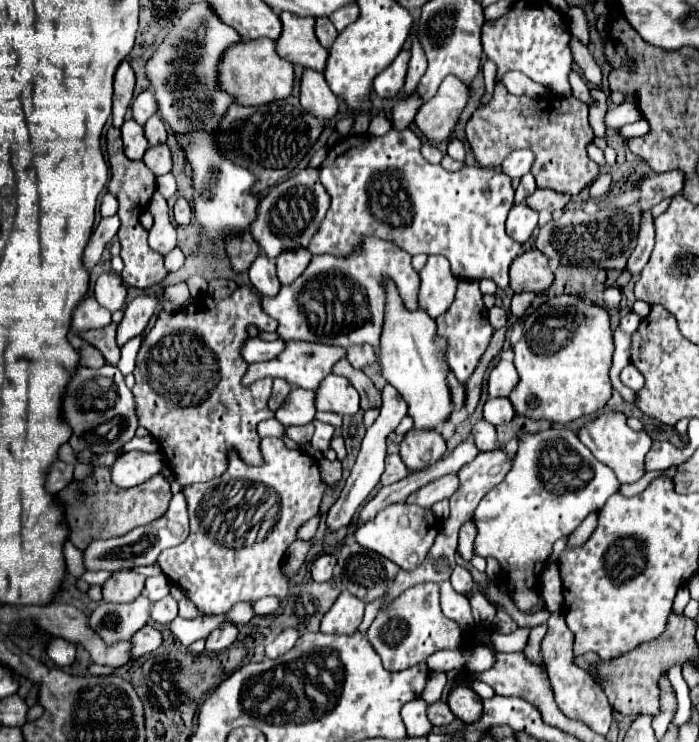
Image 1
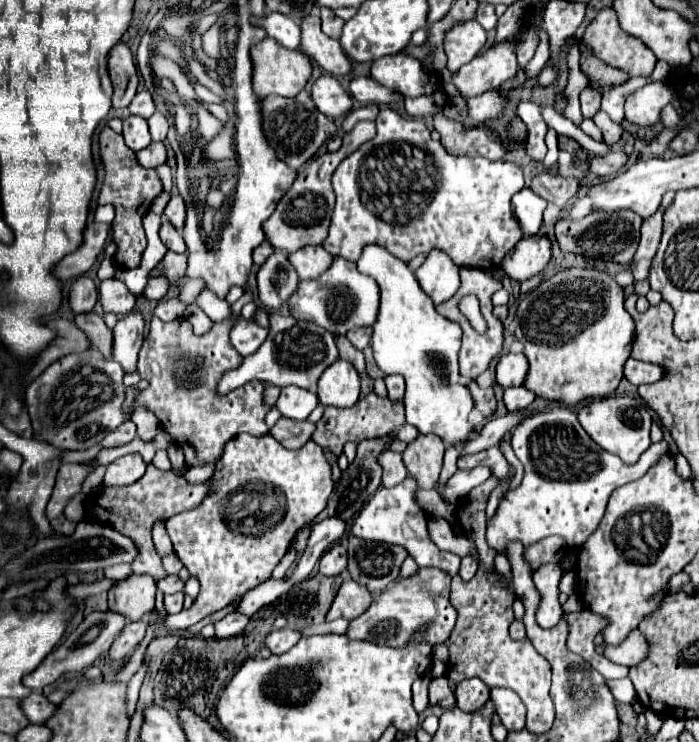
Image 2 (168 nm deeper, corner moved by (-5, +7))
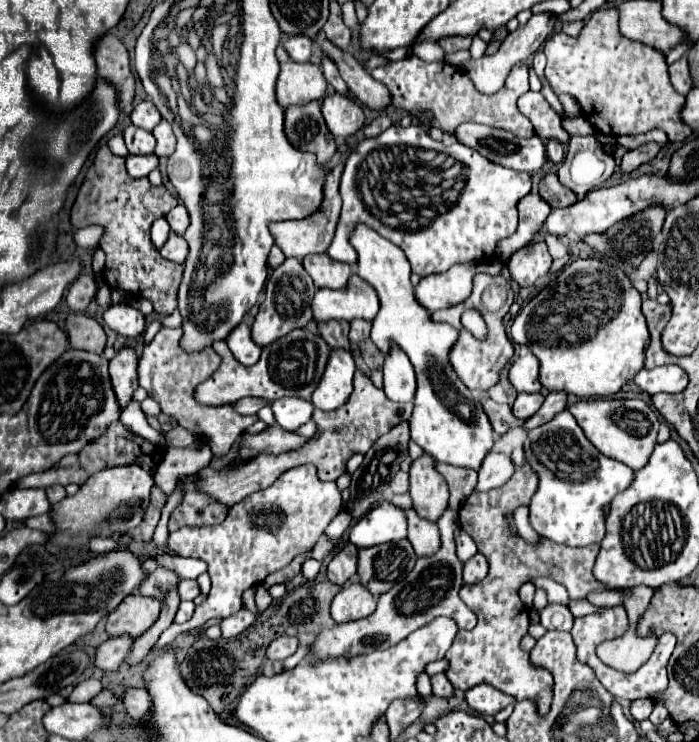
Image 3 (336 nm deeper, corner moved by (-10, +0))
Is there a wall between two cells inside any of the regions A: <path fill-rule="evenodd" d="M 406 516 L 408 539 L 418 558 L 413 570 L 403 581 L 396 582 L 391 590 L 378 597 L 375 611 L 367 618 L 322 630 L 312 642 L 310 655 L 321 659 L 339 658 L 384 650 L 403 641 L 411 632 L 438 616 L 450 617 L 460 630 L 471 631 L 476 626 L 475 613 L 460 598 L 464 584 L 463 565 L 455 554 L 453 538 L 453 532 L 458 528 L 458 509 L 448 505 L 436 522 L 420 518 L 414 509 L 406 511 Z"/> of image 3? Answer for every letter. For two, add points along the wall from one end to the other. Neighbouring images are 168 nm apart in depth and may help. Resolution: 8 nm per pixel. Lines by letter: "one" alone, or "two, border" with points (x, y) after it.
A: two, border (437, 521), (441, 547), (432, 555), (418, 559)

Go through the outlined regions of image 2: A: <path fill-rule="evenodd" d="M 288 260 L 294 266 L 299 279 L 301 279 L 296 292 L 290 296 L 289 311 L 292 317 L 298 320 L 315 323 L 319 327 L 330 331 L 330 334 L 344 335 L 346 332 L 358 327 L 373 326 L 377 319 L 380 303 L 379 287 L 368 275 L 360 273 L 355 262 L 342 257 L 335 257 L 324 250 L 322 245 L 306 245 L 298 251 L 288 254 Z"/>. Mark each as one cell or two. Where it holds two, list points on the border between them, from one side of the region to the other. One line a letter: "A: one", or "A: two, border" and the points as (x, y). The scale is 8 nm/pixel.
A: two, border (334, 258), (330, 266), (317, 278), (301, 280)

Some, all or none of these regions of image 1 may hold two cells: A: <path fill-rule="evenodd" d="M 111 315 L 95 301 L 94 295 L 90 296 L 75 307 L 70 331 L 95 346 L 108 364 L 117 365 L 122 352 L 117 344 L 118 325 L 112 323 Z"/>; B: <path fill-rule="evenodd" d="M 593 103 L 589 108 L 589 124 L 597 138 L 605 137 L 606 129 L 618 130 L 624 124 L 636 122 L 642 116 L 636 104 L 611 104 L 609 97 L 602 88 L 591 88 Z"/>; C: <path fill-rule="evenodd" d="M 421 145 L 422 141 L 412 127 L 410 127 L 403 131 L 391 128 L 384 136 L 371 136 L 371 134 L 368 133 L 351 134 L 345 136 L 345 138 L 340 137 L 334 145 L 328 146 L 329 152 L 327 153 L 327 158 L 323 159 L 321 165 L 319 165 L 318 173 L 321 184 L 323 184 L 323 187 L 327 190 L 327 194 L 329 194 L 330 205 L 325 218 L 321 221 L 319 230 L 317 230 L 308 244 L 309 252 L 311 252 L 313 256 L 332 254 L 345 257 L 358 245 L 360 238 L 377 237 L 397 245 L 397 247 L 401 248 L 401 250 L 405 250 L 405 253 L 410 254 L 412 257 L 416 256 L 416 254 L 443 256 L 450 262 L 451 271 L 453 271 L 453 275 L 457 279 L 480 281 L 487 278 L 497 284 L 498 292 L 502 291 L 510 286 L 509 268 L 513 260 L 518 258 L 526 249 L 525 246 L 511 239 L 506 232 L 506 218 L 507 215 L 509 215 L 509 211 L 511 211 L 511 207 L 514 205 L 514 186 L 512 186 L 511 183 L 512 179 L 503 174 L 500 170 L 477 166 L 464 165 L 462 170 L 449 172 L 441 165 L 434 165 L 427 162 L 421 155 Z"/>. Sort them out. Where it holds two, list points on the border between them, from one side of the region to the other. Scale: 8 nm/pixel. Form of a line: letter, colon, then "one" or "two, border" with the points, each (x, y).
A: two, border (111, 322), (109, 325), (102, 327), (86, 329), (80, 335)
B: two, border (610, 103), (603, 116), (603, 123), (606, 128)
C: one

